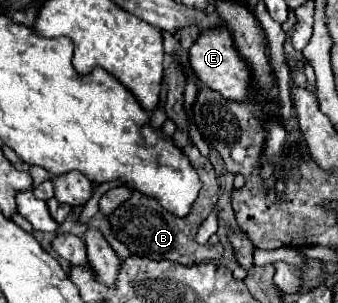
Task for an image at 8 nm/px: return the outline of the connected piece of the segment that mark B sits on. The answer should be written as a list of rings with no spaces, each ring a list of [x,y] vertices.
[[[193,144],[185,146],[183,154],[191,160],[191,164],[195,166],[195,170],[197,170],[197,174],[203,182],[201,192],[199,192],[197,200],[193,202],[193,212],[189,212],[185,218],[177,218],[175,214],[165,210],[155,198],[149,198],[149,196],[135,190],[127,202],[123,202],[117,210],[113,210],[107,216],[113,236],[119,242],[123,242],[131,250],[133,256],[151,258],[151,260],[171,260],[171,262],[185,264],[185,266],[191,266],[195,262],[199,264],[199,262],[205,262],[205,260],[219,260],[223,256],[223,246],[221,244],[211,246],[211,244],[199,244],[195,240],[199,224],[215,210],[215,204],[217,204],[219,188],[217,188],[215,170],[213,170],[211,162],[207,158],[203,158]]]

